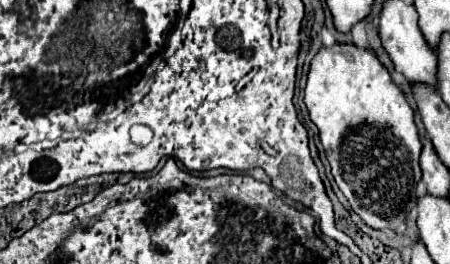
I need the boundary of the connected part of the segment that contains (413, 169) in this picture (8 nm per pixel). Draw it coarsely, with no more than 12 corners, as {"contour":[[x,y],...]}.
{"contour":[[322,46],[304,104],[372,228],[420,182],[414,110],[376,52]]}

